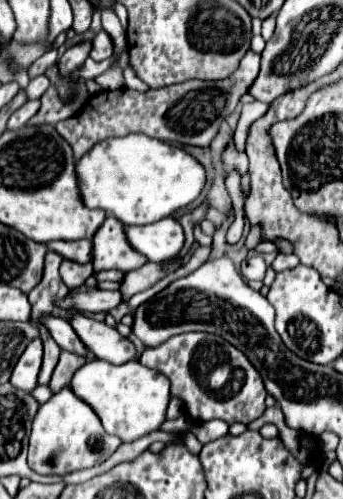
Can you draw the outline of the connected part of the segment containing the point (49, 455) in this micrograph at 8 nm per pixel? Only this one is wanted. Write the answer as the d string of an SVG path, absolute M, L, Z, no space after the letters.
M65 387L39 407L33 419L27 461L39 475L65 475L103 463L119 445L121 441L117 437L105 433L97 413L83 399L79 399L71 387Z

